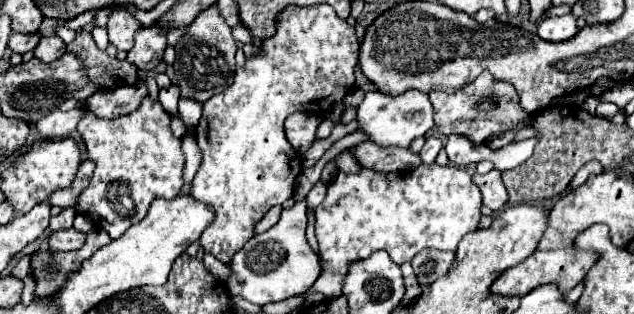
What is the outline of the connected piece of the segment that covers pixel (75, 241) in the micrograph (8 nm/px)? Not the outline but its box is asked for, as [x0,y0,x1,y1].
[49,228,85,252]

